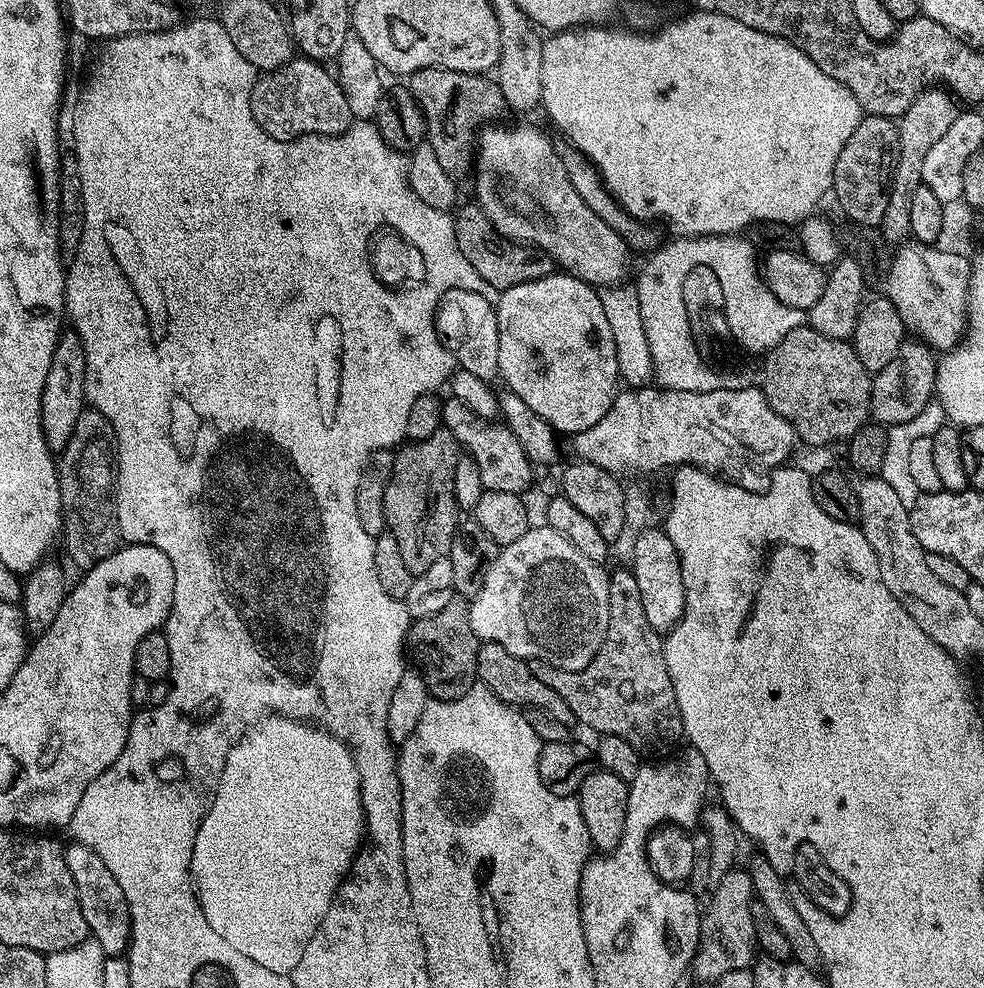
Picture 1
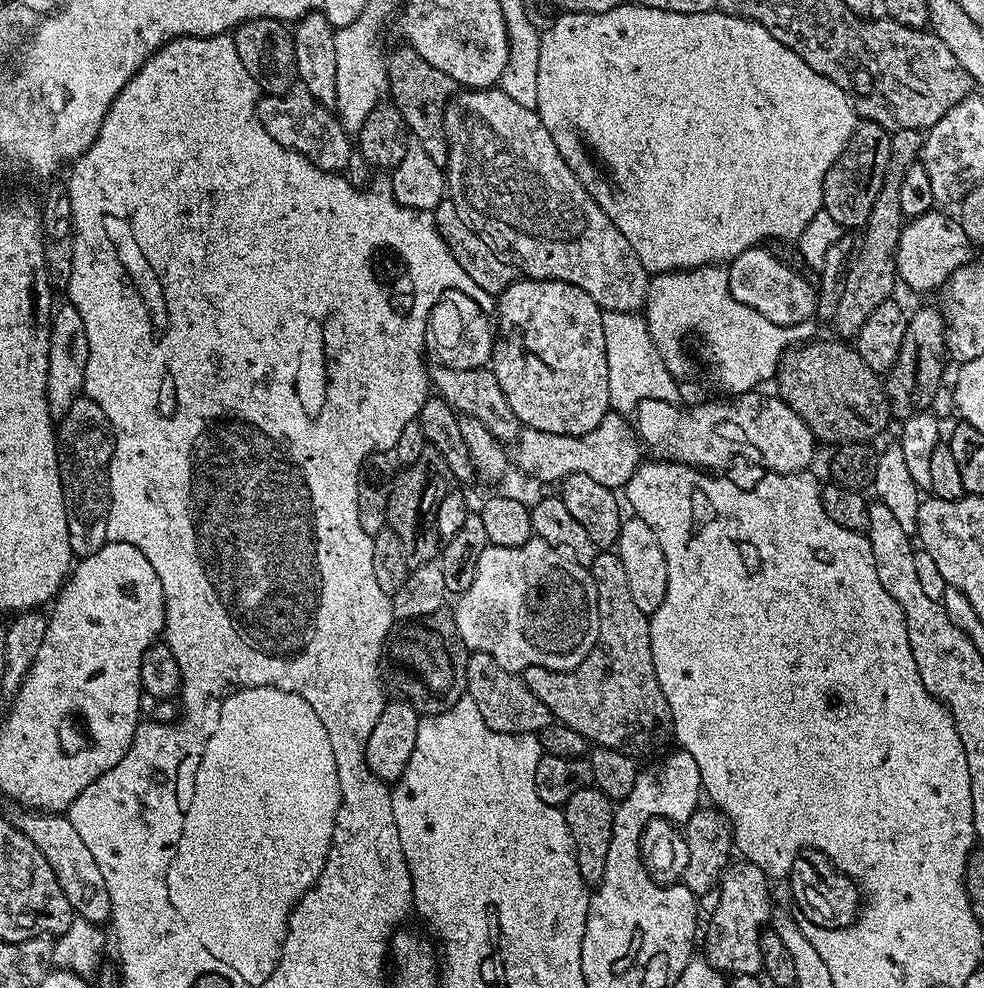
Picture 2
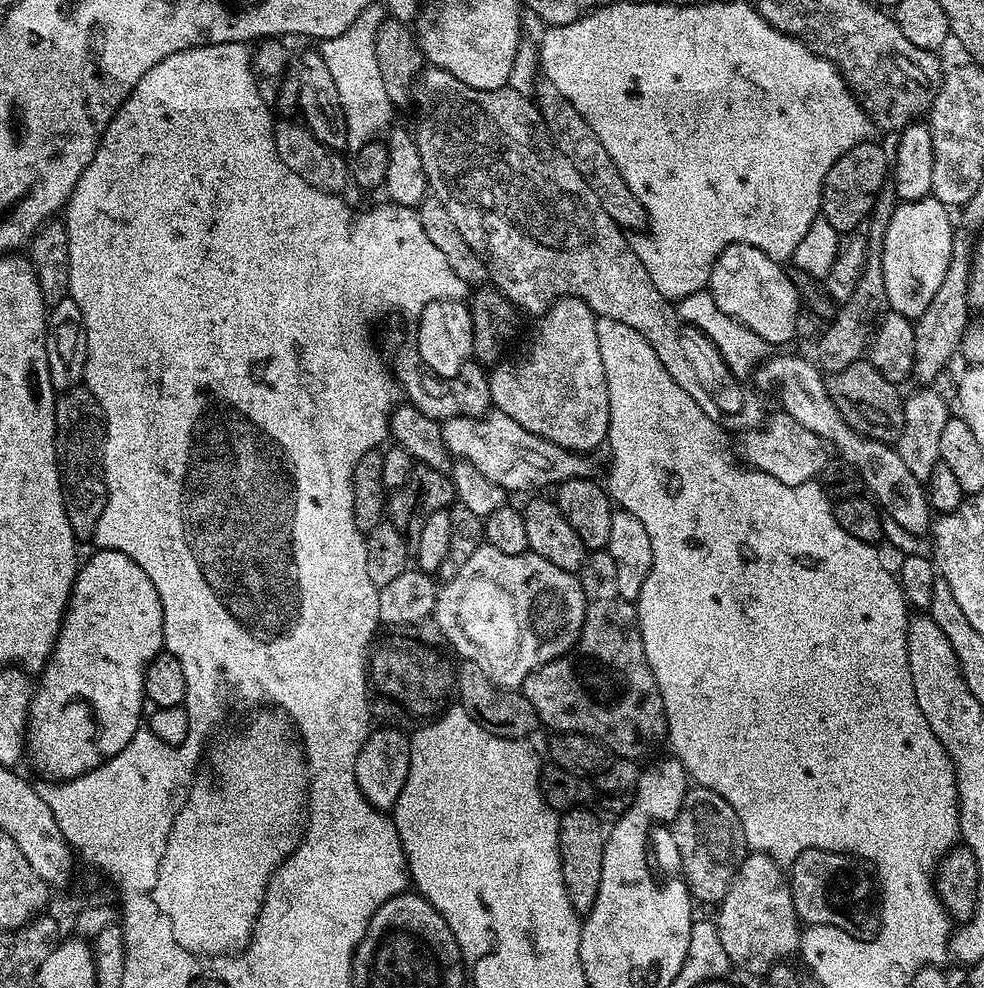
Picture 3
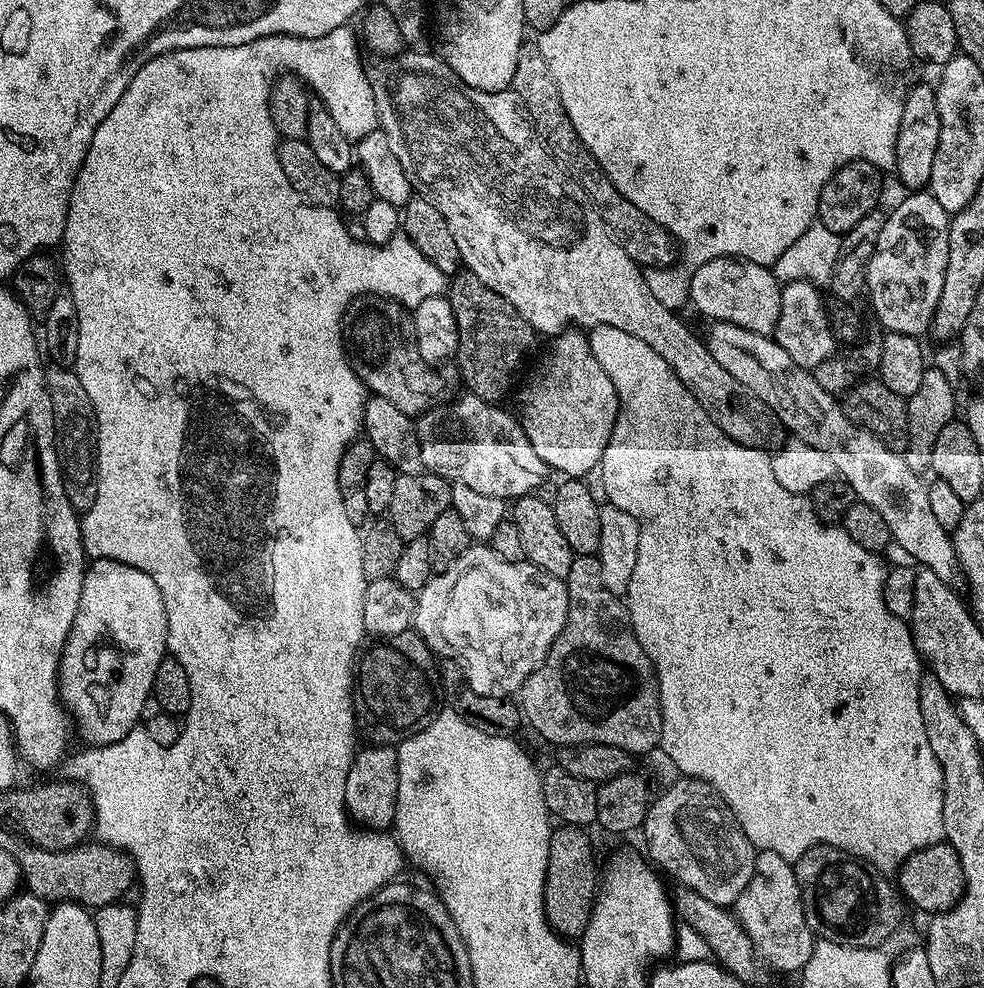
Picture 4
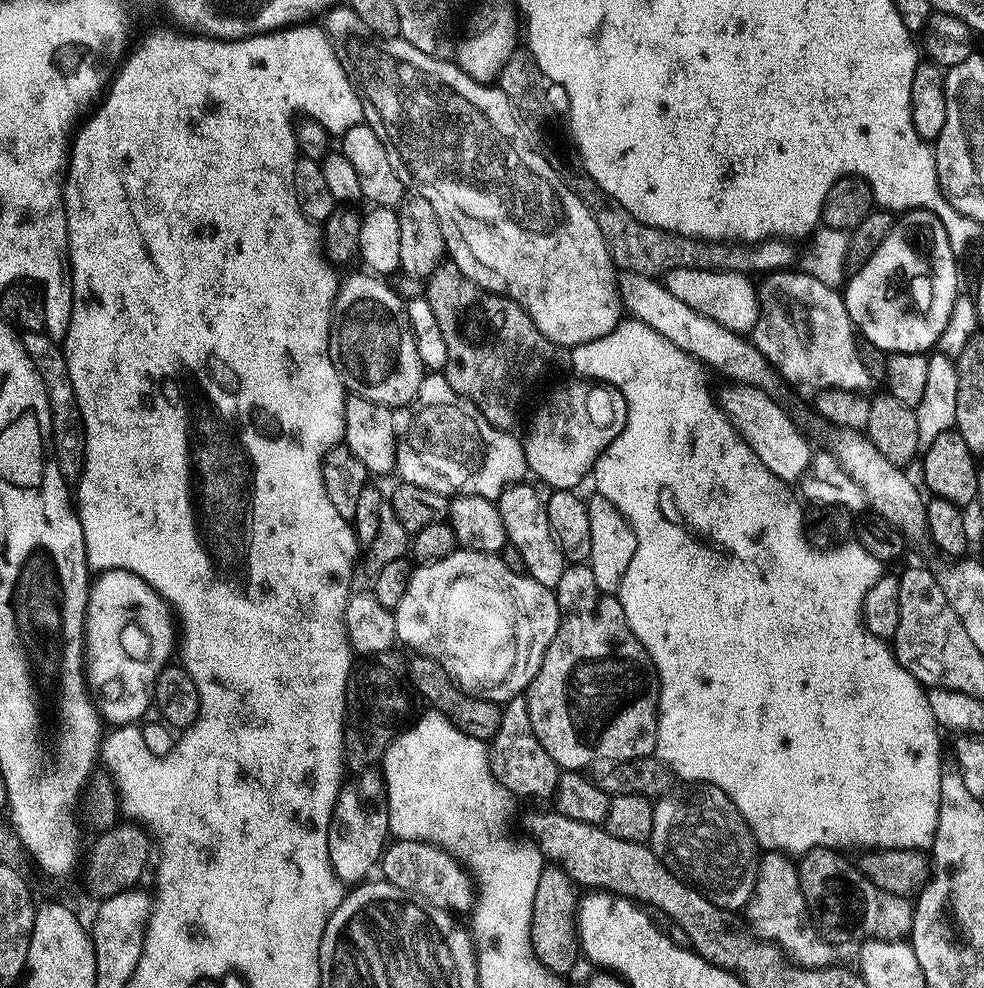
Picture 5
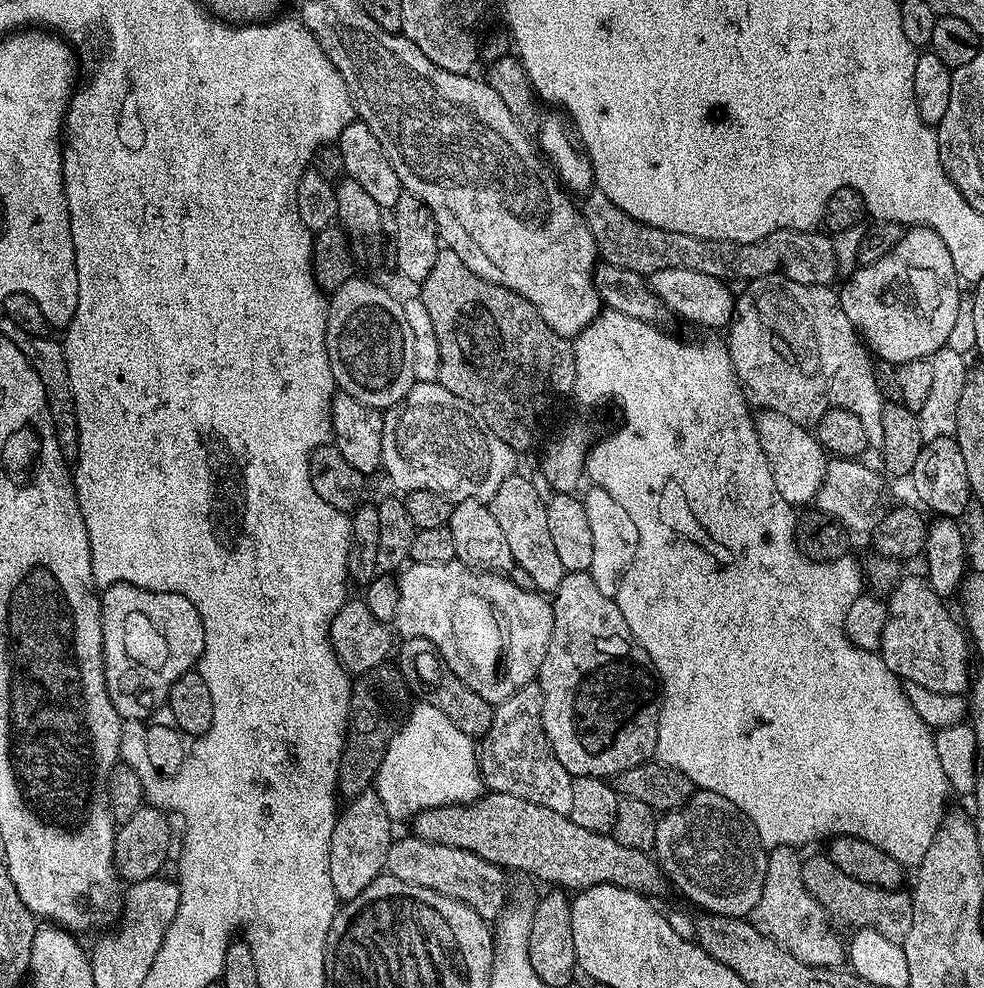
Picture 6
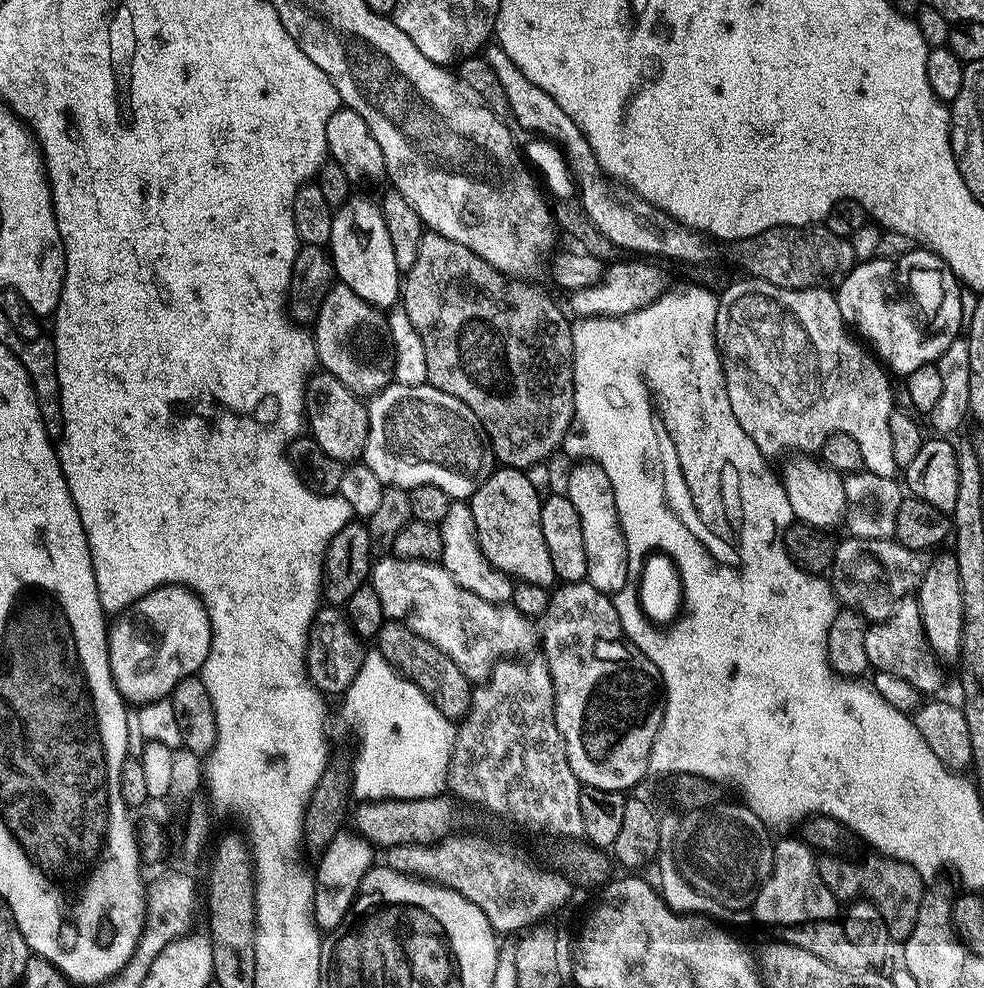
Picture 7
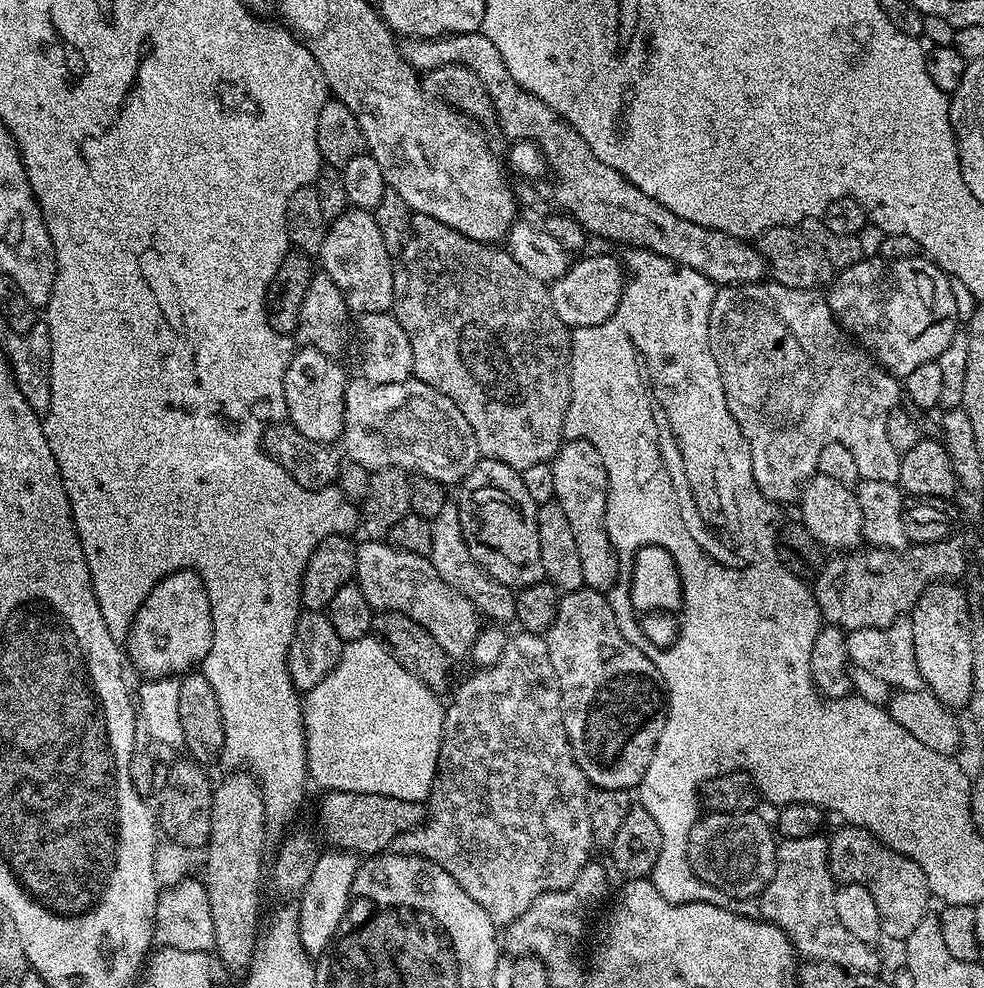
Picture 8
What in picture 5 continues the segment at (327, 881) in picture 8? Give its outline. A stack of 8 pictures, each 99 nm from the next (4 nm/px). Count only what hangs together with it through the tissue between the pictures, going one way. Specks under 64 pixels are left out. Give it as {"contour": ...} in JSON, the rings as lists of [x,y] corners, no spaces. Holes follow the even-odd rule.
{"contour":[[[376,770],[361,771],[357,780],[349,779],[341,787],[336,809],[332,812],[328,849],[337,876],[345,882],[363,881],[367,877],[364,875],[379,865],[380,857],[384,855],[384,849],[390,840],[385,778],[379,771],[372,771]]]}

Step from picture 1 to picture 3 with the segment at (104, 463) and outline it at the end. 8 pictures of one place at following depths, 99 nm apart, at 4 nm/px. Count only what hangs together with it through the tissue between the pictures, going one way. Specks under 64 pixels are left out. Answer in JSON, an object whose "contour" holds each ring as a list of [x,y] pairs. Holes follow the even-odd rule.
{"contour":[[[87,386],[67,388],[56,401],[56,462],[60,466],[60,488],[64,491],[66,518],[70,518],[77,541],[95,537],[98,518],[106,506],[108,484],[104,480],[104,412]]]}

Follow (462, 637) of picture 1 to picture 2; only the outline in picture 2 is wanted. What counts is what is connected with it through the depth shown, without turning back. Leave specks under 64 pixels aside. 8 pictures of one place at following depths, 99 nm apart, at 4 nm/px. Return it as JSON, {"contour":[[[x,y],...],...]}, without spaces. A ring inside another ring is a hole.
{"contour":[[[451,615],[421,616],[418,620],[397,623],[389,632],[382,657],[382,676],[397,697],[412,704],[424,716],[442,714],[467,693],[466,662],[469,649],[464,647]]]}

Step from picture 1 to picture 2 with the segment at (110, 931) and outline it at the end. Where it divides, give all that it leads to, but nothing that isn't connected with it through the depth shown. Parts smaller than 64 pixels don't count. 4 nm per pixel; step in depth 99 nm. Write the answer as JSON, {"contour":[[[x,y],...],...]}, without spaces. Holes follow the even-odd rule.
{"contour":[[[31,810],[17,811],[17,816],[11,817],[15,828],[22,830],[38,850],[50,862],[50,870],[54,870],[54,878],[58,878],[58,886],[62,886],[62,894],[70,898],[70,906],[77,917],[89,920],[97,925],[107,925],[112,919],[110,906],[110,890],[106,890],[106,881],[102,878],[102,870],[98,862],[94,862],[94,854],[82,842],[78,830],[69,822],[67,815],[58,812],[39,813]]]}

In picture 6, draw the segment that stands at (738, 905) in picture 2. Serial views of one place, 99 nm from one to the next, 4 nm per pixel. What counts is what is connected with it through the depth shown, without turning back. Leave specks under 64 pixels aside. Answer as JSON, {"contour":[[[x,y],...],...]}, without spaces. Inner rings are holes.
{"contour":[[[780,844],[769,851],[762,898],[758,898],[758,906],[754,906],[750,913],[750,923],[810,966],[843,969],[846,964],[845,941],[840,941],[841,933],[828,919],[827,910],[808,892],[802,878],[804,860],[796,852],[799,851],[790,844]]]}

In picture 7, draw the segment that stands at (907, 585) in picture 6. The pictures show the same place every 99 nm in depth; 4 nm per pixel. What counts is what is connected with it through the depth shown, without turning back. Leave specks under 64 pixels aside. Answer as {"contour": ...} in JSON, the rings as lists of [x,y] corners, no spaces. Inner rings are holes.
{"contour":[[[915,595],[898,601],[886,619],[873,623],[865,636],[868,663],[877,673],[889,672],[917,688],[921,694],[936,692],[944,684],[944,668],[937,653],[924,633],[924,620],[920,617],[920,602]]]}

